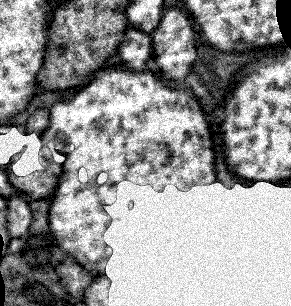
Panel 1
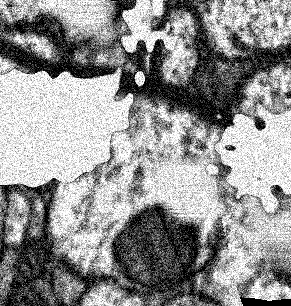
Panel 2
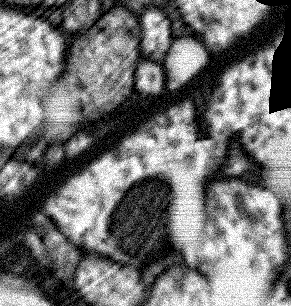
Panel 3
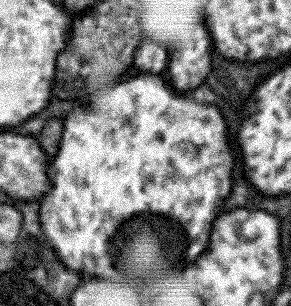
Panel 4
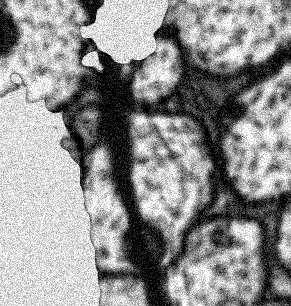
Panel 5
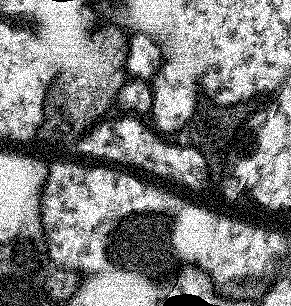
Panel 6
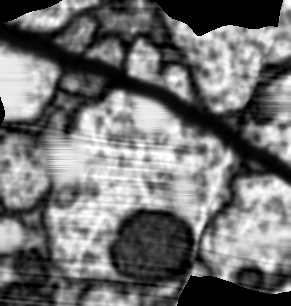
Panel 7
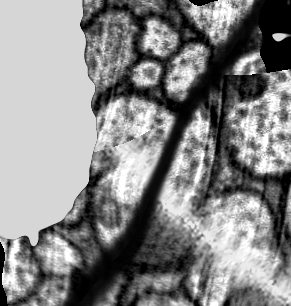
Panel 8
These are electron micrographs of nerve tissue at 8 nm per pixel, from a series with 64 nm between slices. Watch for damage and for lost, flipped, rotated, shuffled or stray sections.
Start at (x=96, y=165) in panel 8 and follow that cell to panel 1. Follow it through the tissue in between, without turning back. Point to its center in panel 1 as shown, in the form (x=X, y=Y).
(x=38, y=121)

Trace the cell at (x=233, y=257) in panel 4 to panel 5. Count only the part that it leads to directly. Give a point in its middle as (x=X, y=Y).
(x=219, y=265)

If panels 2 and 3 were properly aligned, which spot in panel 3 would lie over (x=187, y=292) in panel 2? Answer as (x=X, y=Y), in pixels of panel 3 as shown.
(x=179, y=261)

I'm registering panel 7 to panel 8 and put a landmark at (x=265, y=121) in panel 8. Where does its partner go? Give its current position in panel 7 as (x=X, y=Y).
(x=281, y=147)

